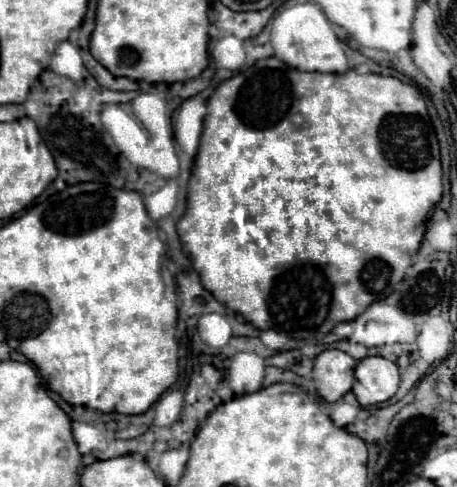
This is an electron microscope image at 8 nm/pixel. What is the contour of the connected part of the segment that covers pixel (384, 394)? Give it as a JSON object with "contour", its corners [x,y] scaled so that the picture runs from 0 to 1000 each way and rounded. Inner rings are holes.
{"contour":[[[834,731],[786,739],[768,805],[777,809],[790,834],[821,834],[842,825],[869,805],[869,797],[873,797],[873,764],[864,743]]]}

